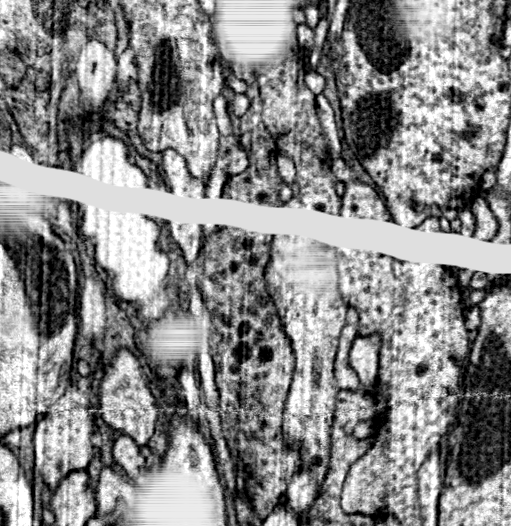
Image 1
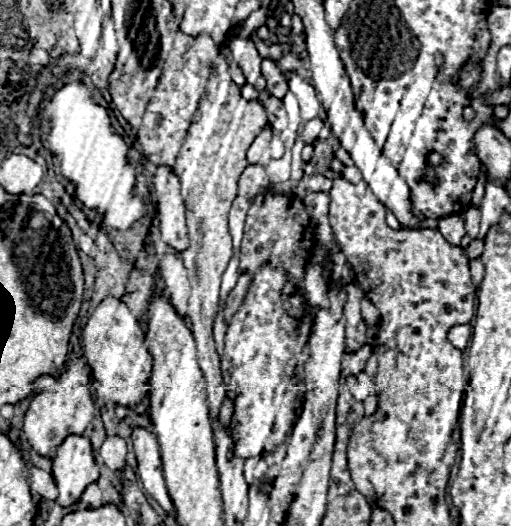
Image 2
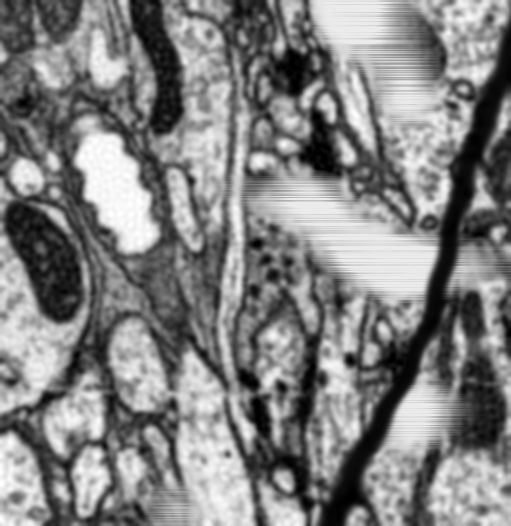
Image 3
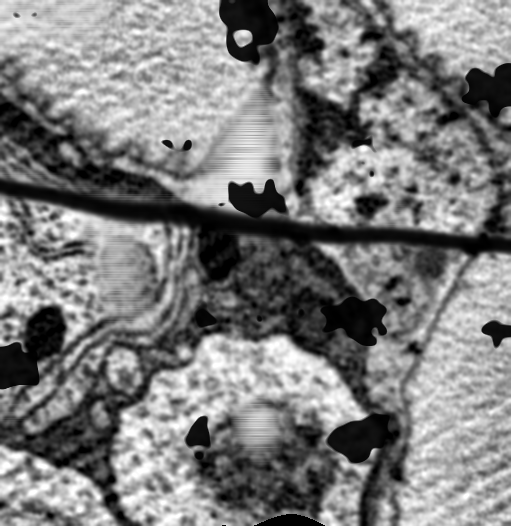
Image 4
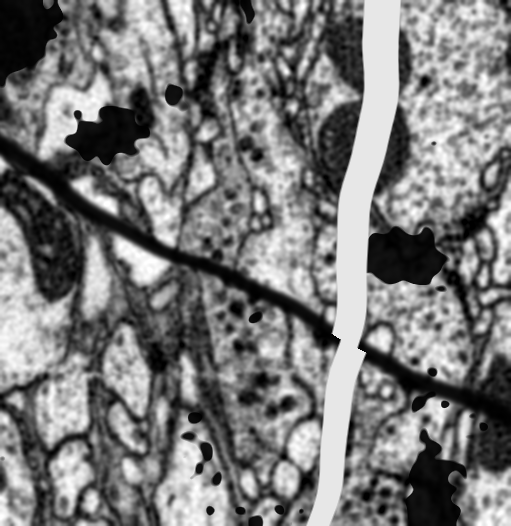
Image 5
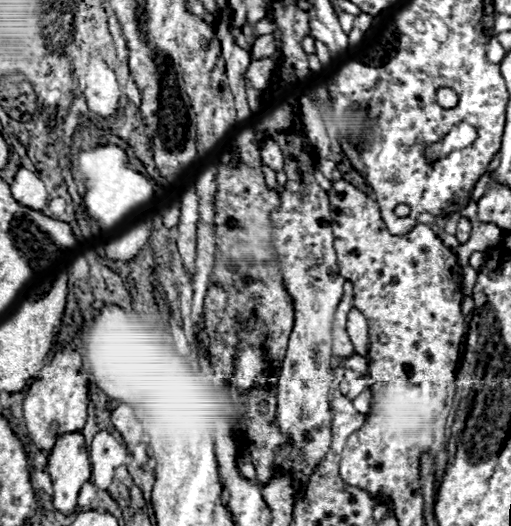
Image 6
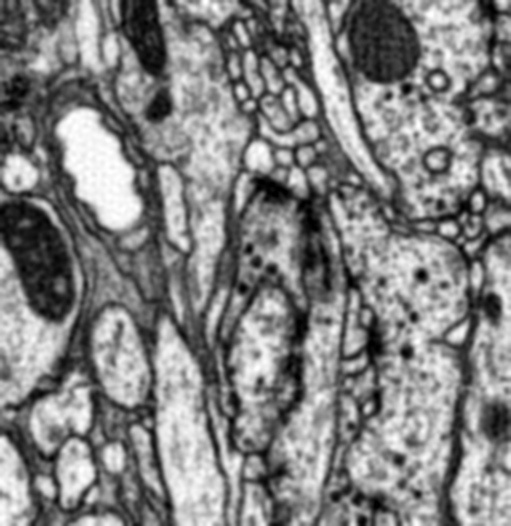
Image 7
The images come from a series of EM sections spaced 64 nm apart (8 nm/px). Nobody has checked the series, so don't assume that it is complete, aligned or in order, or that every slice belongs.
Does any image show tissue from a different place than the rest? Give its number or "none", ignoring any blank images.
4

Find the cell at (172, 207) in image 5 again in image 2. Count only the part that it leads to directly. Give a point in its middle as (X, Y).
(172, 211)

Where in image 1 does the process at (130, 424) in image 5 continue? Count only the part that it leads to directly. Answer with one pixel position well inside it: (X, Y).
(125, 452)

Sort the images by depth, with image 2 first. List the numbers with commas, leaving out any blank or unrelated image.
2, 7, 3, 6, 1, 5

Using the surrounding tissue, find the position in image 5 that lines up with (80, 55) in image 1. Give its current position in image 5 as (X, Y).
(46, 92)

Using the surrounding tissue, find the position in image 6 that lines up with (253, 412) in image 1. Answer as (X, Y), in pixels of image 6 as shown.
(249, 377)

